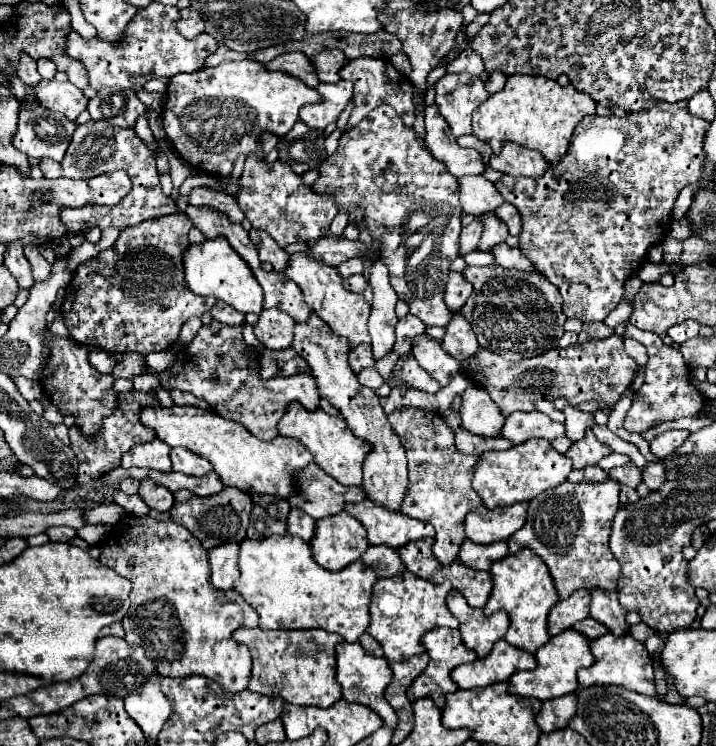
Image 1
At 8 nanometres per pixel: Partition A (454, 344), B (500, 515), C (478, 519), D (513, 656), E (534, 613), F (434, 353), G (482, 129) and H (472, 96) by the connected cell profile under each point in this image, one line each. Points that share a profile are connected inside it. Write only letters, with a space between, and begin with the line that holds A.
A
B C
D
E
F
G
H

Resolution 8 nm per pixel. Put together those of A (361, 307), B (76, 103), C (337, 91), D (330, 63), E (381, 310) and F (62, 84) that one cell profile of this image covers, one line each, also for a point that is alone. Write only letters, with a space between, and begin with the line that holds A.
A
B F
C
D
E

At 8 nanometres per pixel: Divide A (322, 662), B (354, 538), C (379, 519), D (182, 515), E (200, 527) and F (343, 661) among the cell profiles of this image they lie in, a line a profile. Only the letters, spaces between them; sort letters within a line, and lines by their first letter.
A
B
C
D E
F

